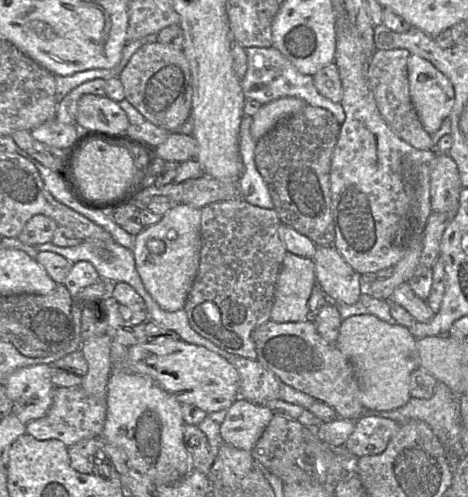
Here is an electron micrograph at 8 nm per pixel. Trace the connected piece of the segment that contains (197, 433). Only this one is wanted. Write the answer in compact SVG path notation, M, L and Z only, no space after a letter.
M185 423L183 434L192 467L208 476L218 449L210 445L207 437L197 425Z

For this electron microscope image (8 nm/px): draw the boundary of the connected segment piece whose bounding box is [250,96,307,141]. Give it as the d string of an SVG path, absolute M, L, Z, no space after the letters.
M286 96L263 104L253 115L250 132L258 141L274 129L281 121L303 109L307 103L294 96Z

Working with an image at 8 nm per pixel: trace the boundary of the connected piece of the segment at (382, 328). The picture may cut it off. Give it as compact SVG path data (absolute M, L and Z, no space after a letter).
M354 315L342 321L335 345L355 369L359 400L366 410L389 411L410 400L410 377L419 364L416 337L408 327L389 324L374 315Z

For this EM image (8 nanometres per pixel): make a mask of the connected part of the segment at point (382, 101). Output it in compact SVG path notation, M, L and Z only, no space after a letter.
M406 49L376 50L368 64L367 79L380 114L392 131L416 149L431 150L436 144L424 130L410 97L407 69L410 55Z

